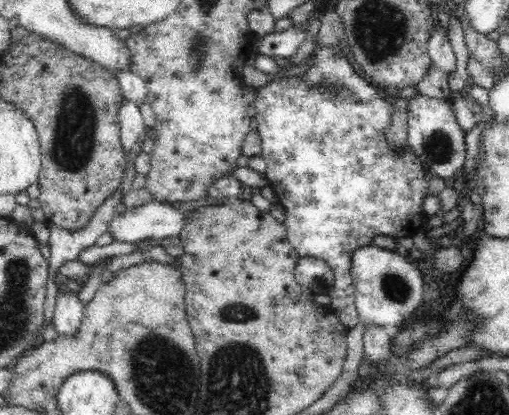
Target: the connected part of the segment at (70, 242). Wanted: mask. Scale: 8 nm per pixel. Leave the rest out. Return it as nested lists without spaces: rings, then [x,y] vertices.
[[[121,190],[113,196],[113,198],[109,198],[109,200],[105,200],[105,204],[93,214],[93,218],[89,220],[89,224],[83,228],[83,230],[79,230],[79,232],[67,232],[67,230],[61,230],[61,228],[57,228],[57,226],[51,226],[49,224],[49,228],[51,228],[51,234],[49,234],[49,248],[51,248],[51,258],[49,258],[49,268],[47,268],[47,272],[49,272],[49,280],[47,280],[47,302],[45,302],[45,324],[43,324],[43,328],[45,326],[49,326],[49,322],[55,318],[55,306],[57,306],[57,284],[55,284],[55,280],[59,278],[59,274],[61,274],[61,268],[67,264],[67,262],[75,262],[75,260],[79,260],[79,252],[81,250],[85,250],[87,246],[93,246],[95,242],[97,242],[97,238],[99,236],[103,236],[109,228],[111,228],[111,222],[113,222],[113,218],[115,218],[115,206],[121,202]]]

